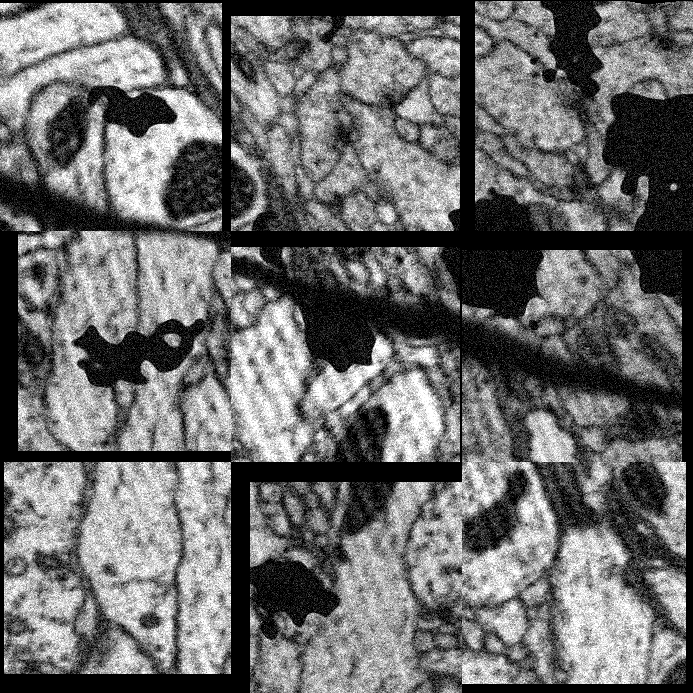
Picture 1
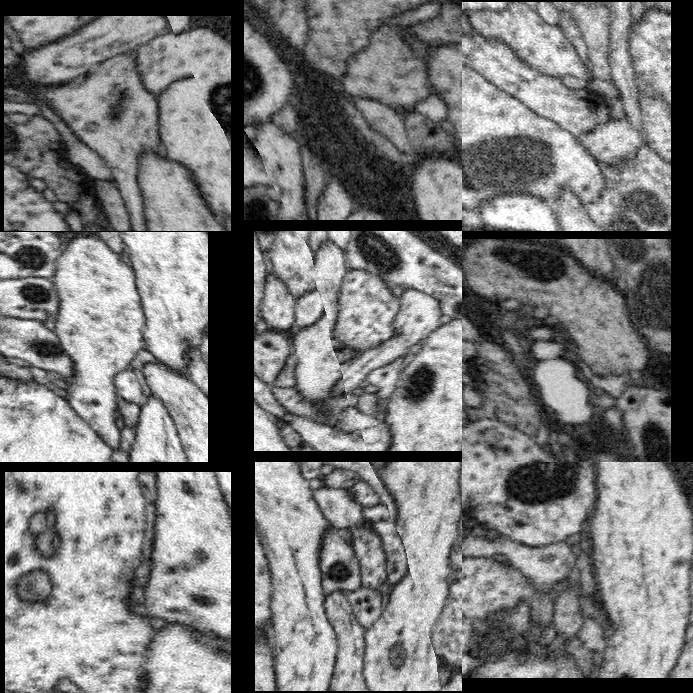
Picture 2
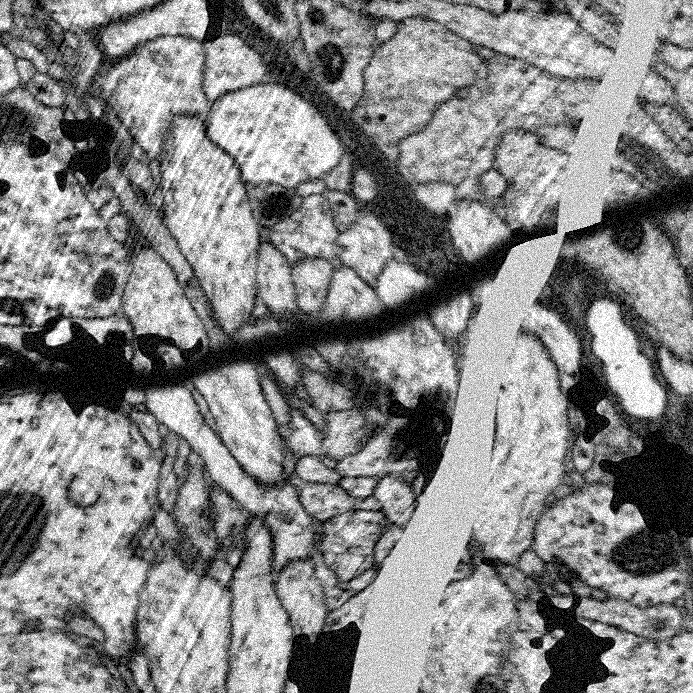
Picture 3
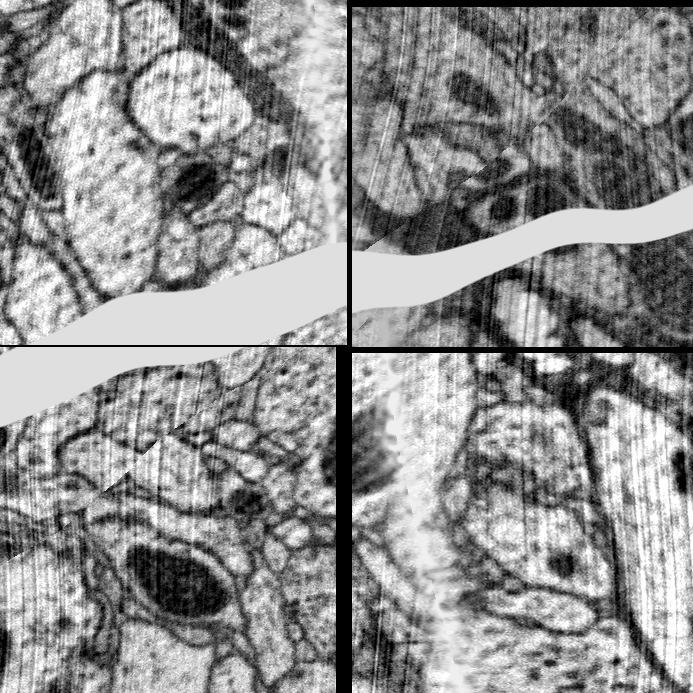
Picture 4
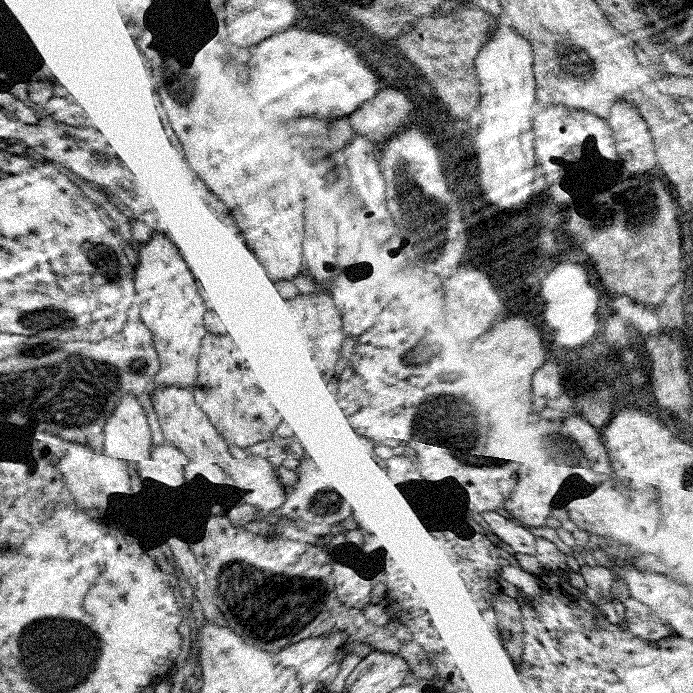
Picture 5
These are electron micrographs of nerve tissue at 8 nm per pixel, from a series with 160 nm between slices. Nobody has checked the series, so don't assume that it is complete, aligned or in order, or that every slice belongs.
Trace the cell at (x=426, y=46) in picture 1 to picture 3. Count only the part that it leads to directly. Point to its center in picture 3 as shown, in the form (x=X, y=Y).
(x=554, y=43)

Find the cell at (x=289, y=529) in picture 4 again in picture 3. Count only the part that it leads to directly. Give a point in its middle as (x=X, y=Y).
(x=325, y=501)

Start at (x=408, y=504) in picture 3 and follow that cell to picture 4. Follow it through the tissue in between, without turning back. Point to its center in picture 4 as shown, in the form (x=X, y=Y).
(x=392, y=582)

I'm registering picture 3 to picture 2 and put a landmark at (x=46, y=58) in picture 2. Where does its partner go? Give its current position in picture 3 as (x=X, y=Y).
(x=68, y=23)

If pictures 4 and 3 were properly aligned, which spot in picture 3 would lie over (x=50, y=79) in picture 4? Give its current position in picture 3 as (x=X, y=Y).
(x=163, y=105)

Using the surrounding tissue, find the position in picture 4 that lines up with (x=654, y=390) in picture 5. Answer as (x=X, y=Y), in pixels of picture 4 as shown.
(x=646, y=360)

